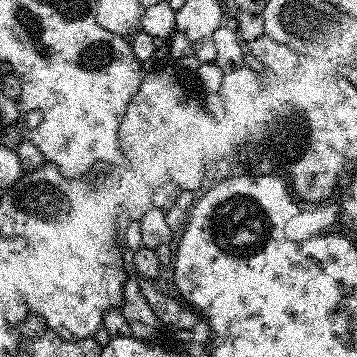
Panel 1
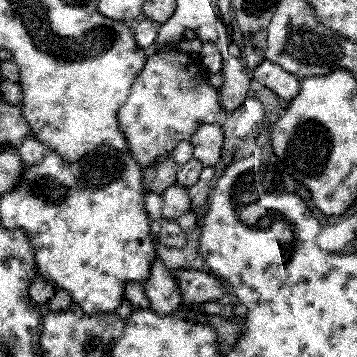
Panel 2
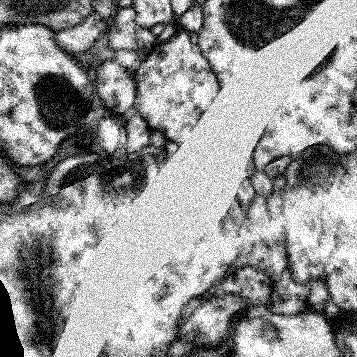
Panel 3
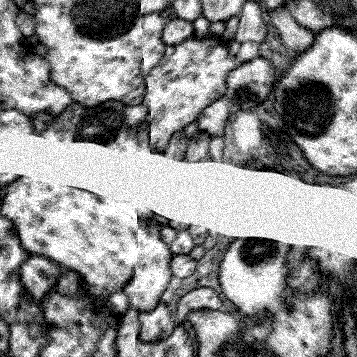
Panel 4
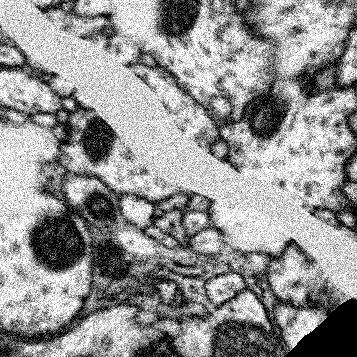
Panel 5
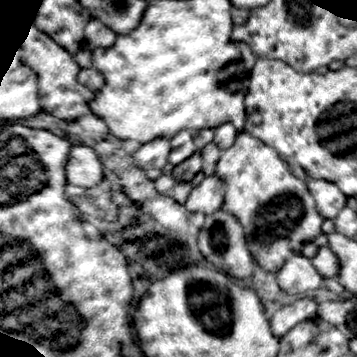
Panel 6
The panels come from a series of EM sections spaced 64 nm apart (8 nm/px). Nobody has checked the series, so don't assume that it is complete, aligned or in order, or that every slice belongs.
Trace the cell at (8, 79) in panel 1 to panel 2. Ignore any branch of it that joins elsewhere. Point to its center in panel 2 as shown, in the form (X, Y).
(8, 71)

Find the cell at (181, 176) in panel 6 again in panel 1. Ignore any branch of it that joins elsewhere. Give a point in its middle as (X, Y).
(167, 195)

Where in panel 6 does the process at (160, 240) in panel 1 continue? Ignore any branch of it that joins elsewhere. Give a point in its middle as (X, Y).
(183, 147)

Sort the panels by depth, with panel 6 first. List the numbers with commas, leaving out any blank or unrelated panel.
6, 5, 4, 3, 2, 1

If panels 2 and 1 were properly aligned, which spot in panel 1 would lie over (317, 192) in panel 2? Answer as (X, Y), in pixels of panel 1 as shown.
(292, 179)

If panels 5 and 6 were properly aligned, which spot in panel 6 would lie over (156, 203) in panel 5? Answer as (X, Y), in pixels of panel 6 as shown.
(211, 173)

